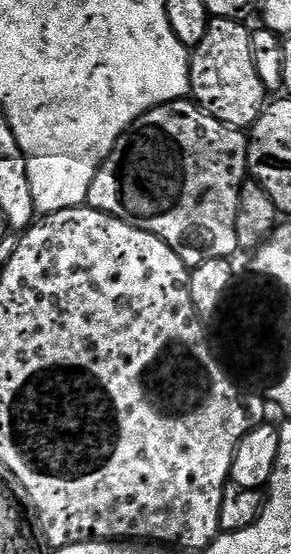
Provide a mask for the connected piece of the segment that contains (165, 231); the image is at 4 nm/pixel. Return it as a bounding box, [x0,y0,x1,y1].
[87,100,249,267]

